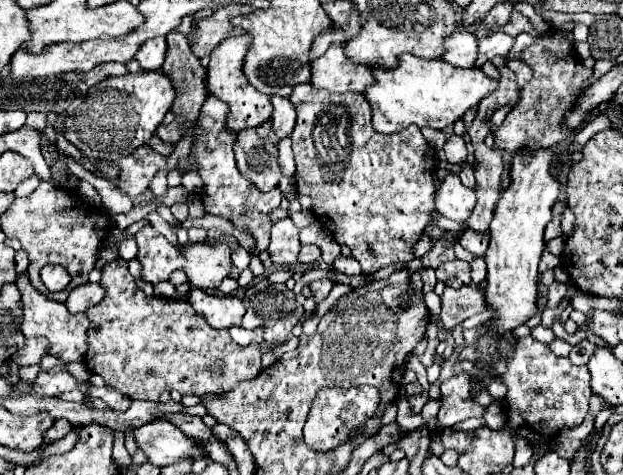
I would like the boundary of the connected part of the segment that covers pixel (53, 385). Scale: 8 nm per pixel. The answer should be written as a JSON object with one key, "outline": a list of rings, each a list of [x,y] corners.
{"outline":[[[54,367],[50,371],[40,371],[32,387],[38,395],[46,395],[46,397],[56,397],[72,389],[80,389],[84,395],[88,395],[90,383],[78,383],[64,367]]]}

